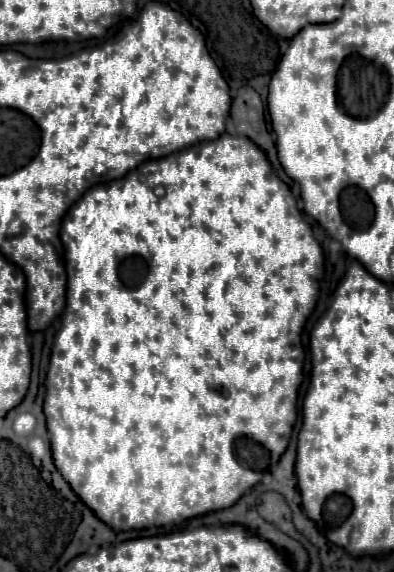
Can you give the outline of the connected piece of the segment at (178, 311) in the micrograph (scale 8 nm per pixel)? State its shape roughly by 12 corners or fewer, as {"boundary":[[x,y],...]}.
{"boundary":[[221,134],[65,214],[43,402],[113,530],[289,446],[321,246]]}

